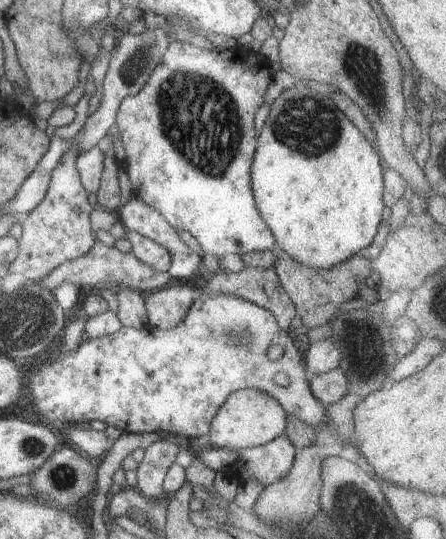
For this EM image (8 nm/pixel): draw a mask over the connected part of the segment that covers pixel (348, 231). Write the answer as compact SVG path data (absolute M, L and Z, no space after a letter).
M298 83L291 88L287 88L287 90L283 90L271 105L269 118L267 118L267 122L263 126L261 136L259 136L259 144L257 144L257 150L255 150L251 166L251 185L256 208L259 210L261 218L267 224L269 230L275 236L276 250L283 250L296 262L317 269L333 268L333 266L345 262L347 258L357 255L360 250L367 250L377 234L379 224L385 219L383 217L386 207L384 205L384 166L373 145L345 118L345 114L335 106L335 102L331 98L327 98L327 95L311 90L306 86L301 86Z

